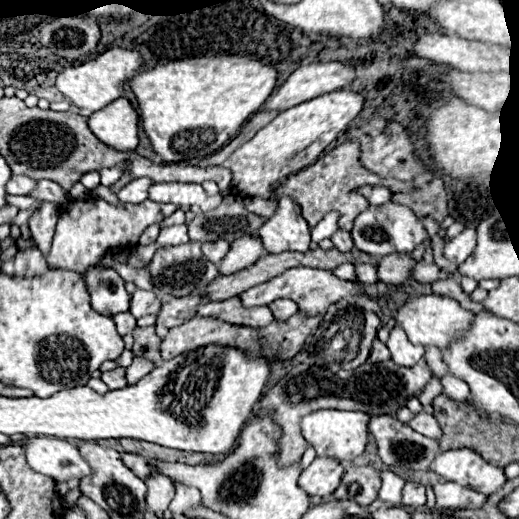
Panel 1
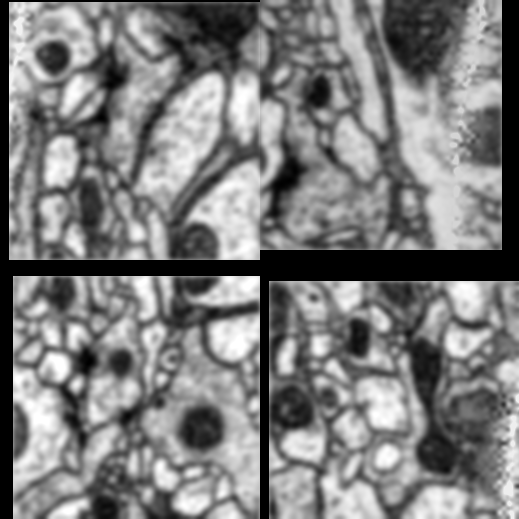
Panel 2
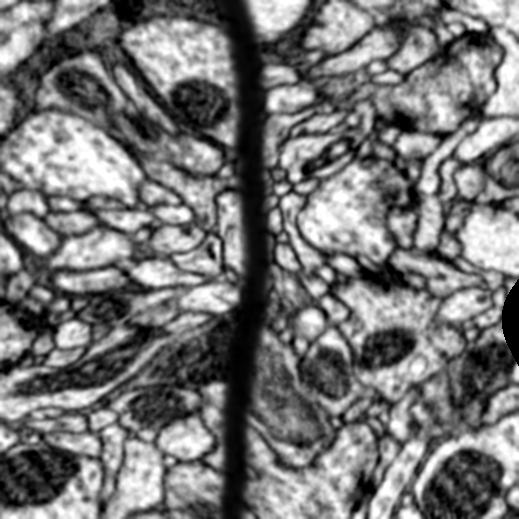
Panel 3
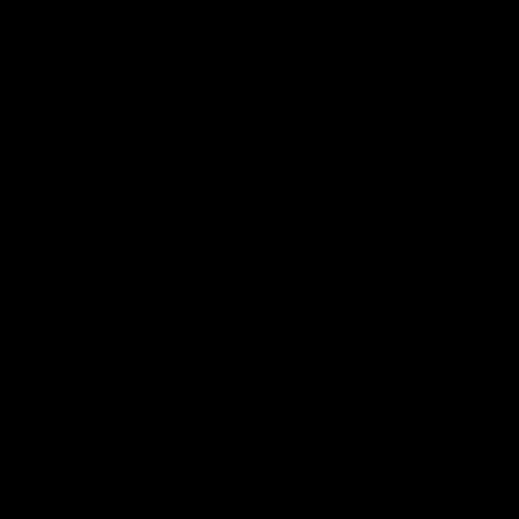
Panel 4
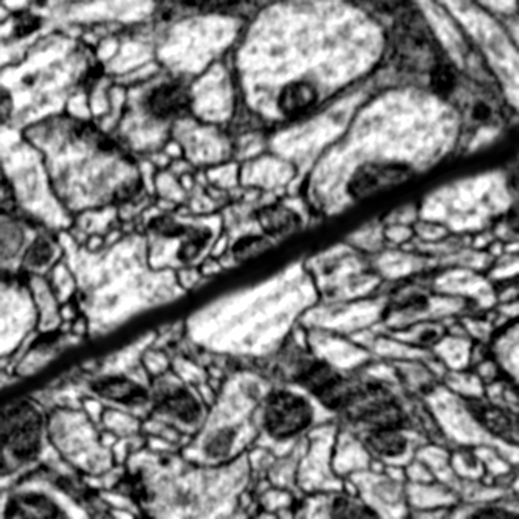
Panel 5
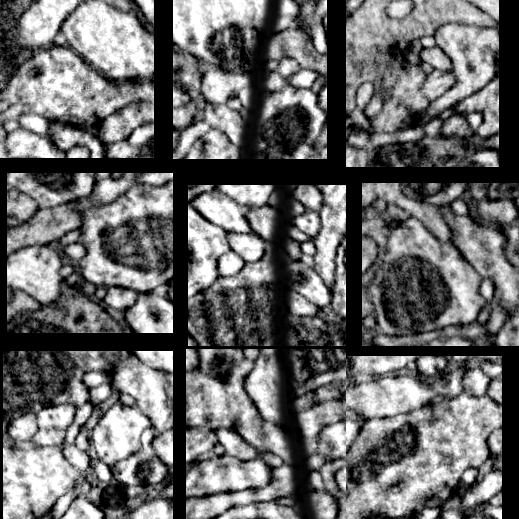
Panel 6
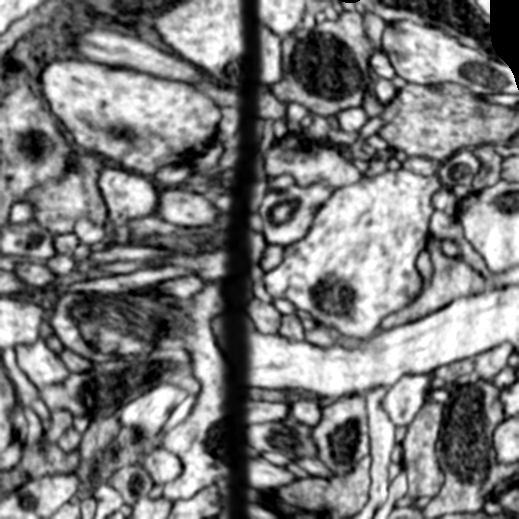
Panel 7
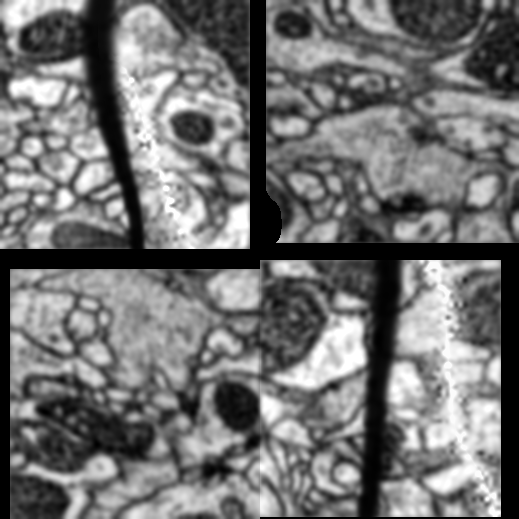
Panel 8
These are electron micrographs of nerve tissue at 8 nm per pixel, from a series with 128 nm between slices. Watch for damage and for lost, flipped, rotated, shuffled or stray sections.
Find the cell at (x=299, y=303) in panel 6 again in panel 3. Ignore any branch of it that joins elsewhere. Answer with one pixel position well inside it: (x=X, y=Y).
(x=284, y=255)

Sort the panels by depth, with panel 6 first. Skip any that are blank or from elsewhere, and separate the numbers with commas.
6, 8, 2, 1, 7, 5, 3

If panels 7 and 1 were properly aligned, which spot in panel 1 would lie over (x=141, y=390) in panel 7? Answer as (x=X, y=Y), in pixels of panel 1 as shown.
(x=333, y=400)

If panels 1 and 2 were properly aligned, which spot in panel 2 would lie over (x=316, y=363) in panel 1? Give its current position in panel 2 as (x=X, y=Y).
(x=461, y=435)

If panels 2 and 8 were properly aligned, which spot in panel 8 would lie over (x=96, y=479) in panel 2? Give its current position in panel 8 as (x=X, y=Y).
(x=129, y=445)

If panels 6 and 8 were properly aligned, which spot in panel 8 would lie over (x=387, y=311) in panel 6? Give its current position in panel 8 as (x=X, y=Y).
(x=457, y=20)

